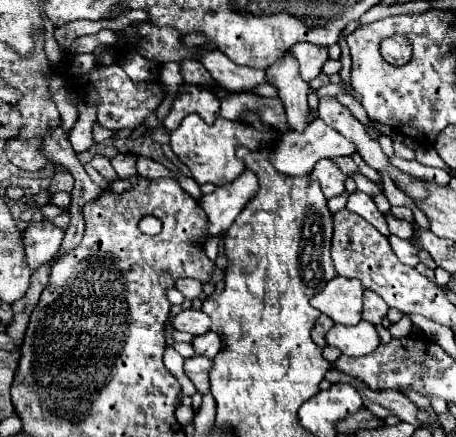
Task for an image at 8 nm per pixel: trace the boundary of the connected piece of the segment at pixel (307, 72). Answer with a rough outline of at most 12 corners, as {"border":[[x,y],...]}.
{"border":[[296,44],[288,54],[298,60],[304,82],[320,74],[328,50]]}

